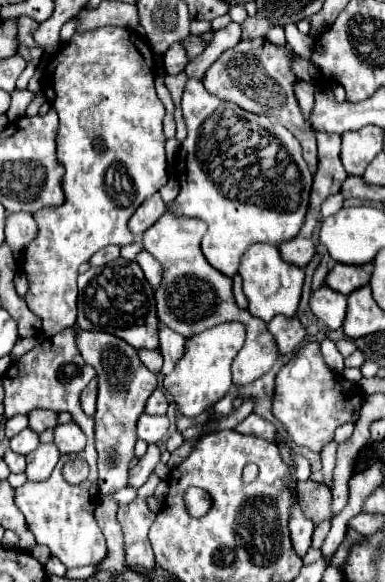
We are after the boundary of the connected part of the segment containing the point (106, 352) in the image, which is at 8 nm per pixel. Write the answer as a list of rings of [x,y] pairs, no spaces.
[[[77,331],[77,345],[87,365],[97,371],[99,391],[95,412],[95,447],[98,453],[99,494],[109,495],[127,487],[129,461],[137,441],[137,419],[145,411],[145,401],[157,389],[157,375],[137,357],[137,351],[119,337],[101,331]]]

